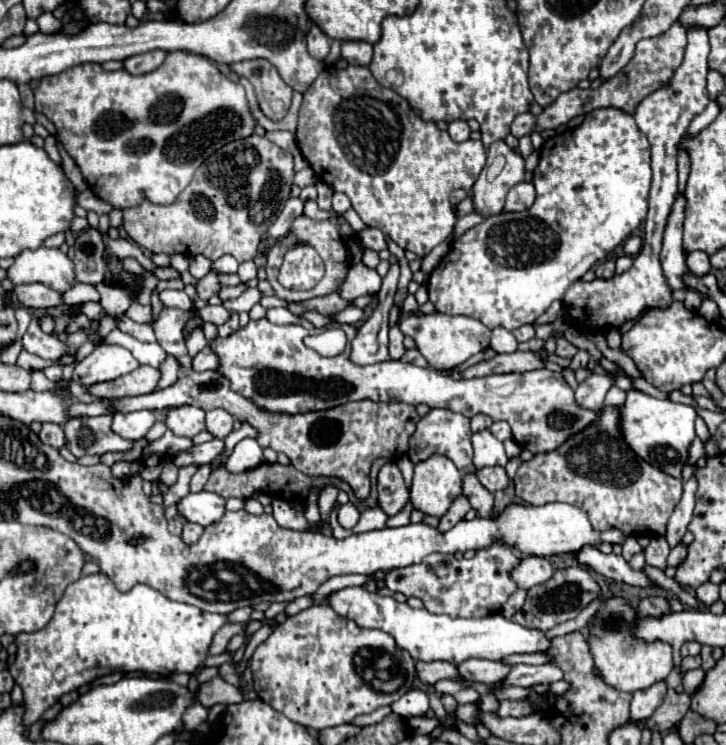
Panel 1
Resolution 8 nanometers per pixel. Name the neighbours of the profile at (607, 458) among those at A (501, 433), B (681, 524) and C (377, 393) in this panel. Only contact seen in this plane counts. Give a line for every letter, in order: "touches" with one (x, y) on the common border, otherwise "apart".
A: apart
B: touches (674, 507)
C: touches (570, 435)

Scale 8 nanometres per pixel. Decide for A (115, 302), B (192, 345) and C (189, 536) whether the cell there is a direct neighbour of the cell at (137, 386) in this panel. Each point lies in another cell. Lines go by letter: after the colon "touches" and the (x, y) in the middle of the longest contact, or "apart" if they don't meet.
A: apart
B: apart
C: apart

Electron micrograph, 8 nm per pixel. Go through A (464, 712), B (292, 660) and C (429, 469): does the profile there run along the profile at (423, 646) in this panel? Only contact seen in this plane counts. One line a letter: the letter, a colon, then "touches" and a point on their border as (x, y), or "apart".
A: apart
B: touches (374, 629)
C: apart

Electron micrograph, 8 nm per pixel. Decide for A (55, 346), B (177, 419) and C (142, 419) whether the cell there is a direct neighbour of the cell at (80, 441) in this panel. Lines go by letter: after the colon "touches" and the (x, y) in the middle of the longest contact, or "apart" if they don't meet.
A: apart
B: apart
C: touches (116, 432)

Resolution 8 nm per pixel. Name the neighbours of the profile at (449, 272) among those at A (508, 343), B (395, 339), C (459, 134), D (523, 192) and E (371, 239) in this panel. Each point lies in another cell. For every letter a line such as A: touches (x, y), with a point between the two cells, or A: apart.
A: touches (503, 327)
B: apart
C: apart
D: touches (529, 206)
E: apart

